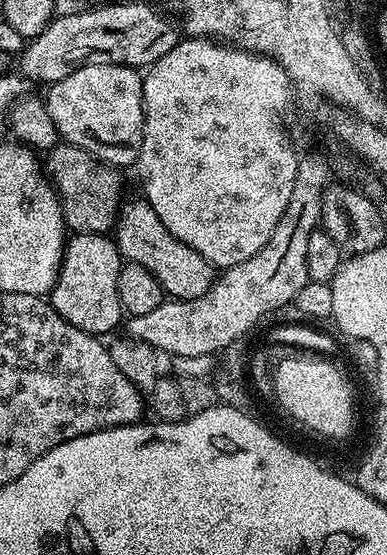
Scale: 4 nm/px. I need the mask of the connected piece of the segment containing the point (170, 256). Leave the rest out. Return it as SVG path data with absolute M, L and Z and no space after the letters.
M144 198L127 199L121 205L117 221L112 229L112 239L118 245L118 253L127 264L144 266L158 279L163 293L175 300L195 300L200 298L213 286L216 279L216 269L213 264L204 259L192 246L180 242L160 222L156 210Z

